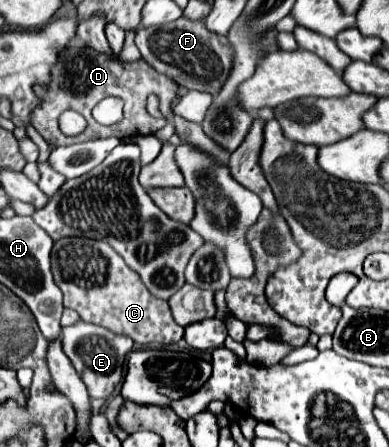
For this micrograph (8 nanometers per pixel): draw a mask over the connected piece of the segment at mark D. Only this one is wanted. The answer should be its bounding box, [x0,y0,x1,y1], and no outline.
[31,47,177,145]

